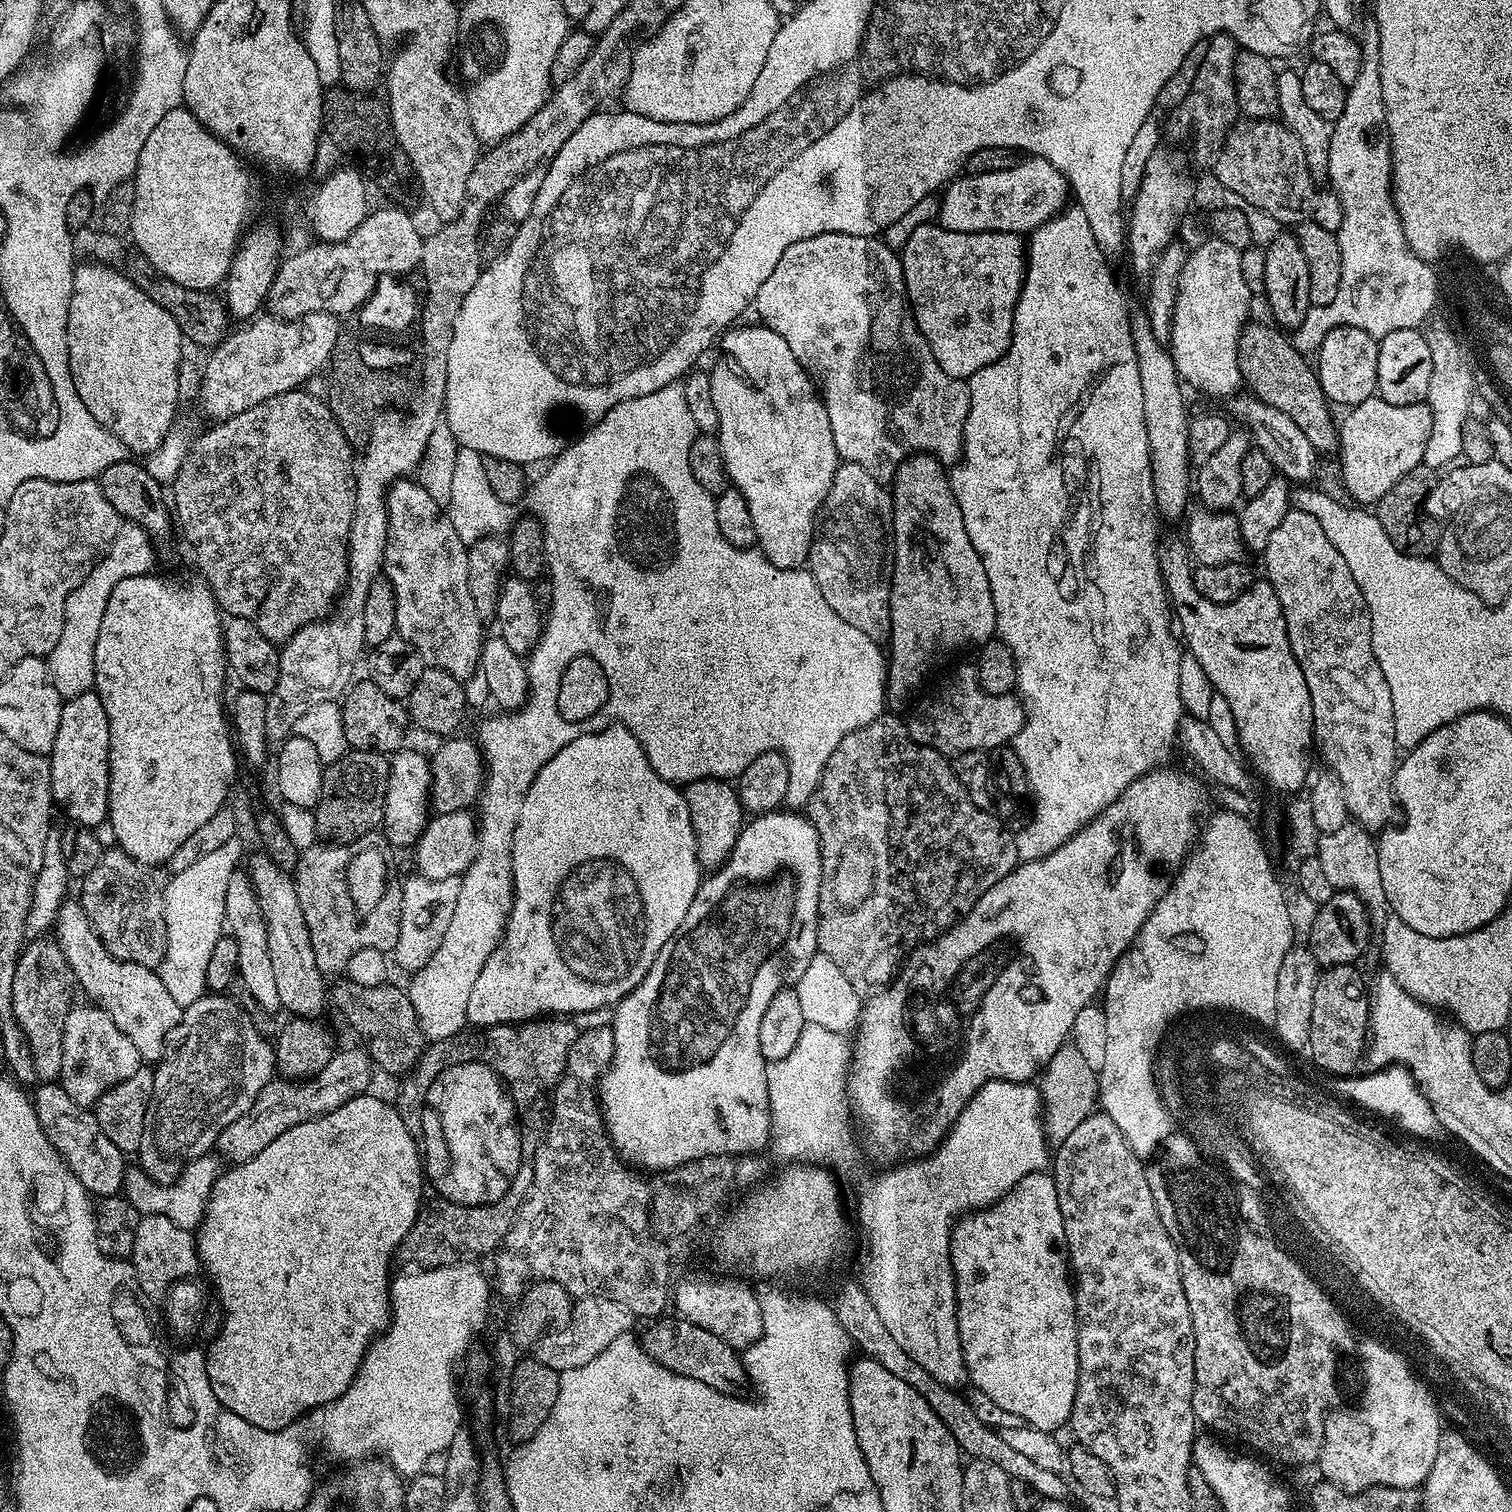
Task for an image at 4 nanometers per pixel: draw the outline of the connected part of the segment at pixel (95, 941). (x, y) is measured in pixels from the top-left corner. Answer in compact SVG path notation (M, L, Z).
M72 898L65 899L56 916L54 939L59 944L77 985L81 989L84 987L84 992L88 995L85 997L96 1007L106 1010L106 1014L110 1014L114 1026L118 1026L118 1030L122 1030L122 1034L134 1042L141 1061L163 1060L164 1042L170 1030L178 1026L182 1009L178 1002L174 1002L174 998L170 998L166 986L162 986L159 971L134 962L114 959L110 950L98 938L86 910Z

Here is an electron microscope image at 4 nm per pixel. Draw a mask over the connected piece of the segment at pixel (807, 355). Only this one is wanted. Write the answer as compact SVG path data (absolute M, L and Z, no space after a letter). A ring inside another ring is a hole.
M827 232L818 234L814 238L806 238L794 242L782 258L778 258L778 266L762 282L754 301L754 312L757 312L759 323L765 328L774 330L786 338L786 346L794 353L794 358L812 377L819 393L820 399L826 406L826 418L830 418L830 430L834 434L834 446L841 461L857 464L866 470L874 479L881 482L891 482L896 478L896 472L901 464L913 454L927 454L935 456L941 464L952 466L961 459L964 451L964 427L966 426L966 414L970 410L970 394L968 385L963 380L956 380L948 376L942 366L938 366L938 358L930 350L926 338L916 325L916 319L912 317L912 310L908 302L908 292L904 288L904 265L901 257L893 249L889 248L883 239L874 236L855 236L854 234L842 234L841 232Z

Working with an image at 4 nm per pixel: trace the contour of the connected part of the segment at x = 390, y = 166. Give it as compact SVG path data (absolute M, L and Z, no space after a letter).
M343 86L329 87L324 93L326 136L336 143L345 157L357 156L360 159L359 167L373 185L400 188L408 179L413 179L412 163L392 133L392 117L388 115L387 107L381 101L379 104L374 97L372 94L351 92Z

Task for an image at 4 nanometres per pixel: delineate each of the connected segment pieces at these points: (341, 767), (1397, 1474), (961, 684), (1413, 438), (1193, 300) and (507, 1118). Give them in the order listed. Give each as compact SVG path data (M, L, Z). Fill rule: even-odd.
M349 750L344 757L327 765L324 770L322 782L322 794L320 801L316 803L314 815L316 815L317 837L328 842L338 844L351 844L354 840L365 839L369 834L381 827L384 822L384 799L387 794L388 775L390 774L389 757L383 752L358 752Z
M1375 1338L1361 1343L1359 1375L1364 1375L1364 1397L1357 1408L1337 1407L1329 1411L1324 1424L1324 1441L1320 1451L1318 1469L1325 1481L1345 1488L1347 1492L1361 1492L1367 1488L1390 1486L1391 1488L1419 1489L1438 1458L1438 1442L1442 1435L1440 1412L1436 1409L1436 1400L1428 1393L1428 1388L1412 1373L1405 1357L1395 1348Z
M971 667L954 669L929 696L922 696L915 701L912 717L906 720L910 738L949 758L962 752L1003 748L1015 741L1024 725L1023 703L1012 694L995 696L985 692Z
M1379 395L1370 397L1366 402L1351 405L1347 409L1348 417L1341 419L1338 424L1340 442L1340 476L1344 479L1344 488L1353 496L1355 503L1360 506L1375 506L1384 495L1402 478L1402 474L1410 474L1423 464L1426 442L1432 437L1432 412L1427 403L1411 404L1410 406L1394 406L1380 399Z
M1208 238L1205 244L1198 245L1196 249L1193 247L1189 251L1188 261L1185 262L1180 276L1180 285L1177 288L1170 341L1172 361L1176 367L1177 376L1189 389L1197 388L1208 396L1232 398L1242 388L1238 344L1244 325L1249 323L1248 311L1252 308L1254 297L1242 275L1240 253L1241 249L1230 246L1230 242Z
M476 1065L453 1068L438 1080L430 1092L428 1114L442 1114L442 1140L448 1140L442 1144L446 1144L450 1150L448 1162L452 1166L448 1170L446 1184L442 1184L446 1186L442 1198L462 1206L488 1205L502 1198L512 1185L510 1175L515 1171L516 1165L516 1136L512 1125L512 1106L500 1090L496 1078L487 1068Z

